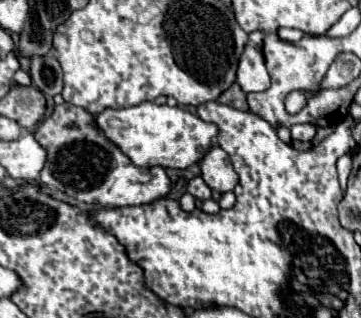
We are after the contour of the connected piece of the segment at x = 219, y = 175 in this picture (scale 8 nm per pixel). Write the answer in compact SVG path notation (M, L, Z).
M215 145L205 157L203 161L199 163L201 167L201 177L203 181L213 189L213 191L219 191L219 193L225 193L225 191L233 191L239 177L229 161L229 155L219 147Z

